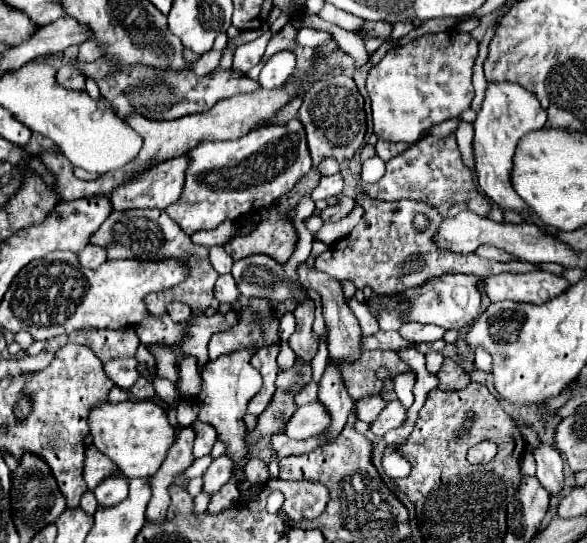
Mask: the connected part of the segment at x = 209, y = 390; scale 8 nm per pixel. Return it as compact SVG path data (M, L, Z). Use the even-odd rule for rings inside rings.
M243 348L241 352L231 352L229 356L219 356L217 360L209 360L201 370L203 390L197 396L197 404L201 408L199 420L209 422L217 430L217 438L225 444L225 454L233 460L233 476L237 484L245 482L245 470L239 468L237 464L249 458L249 450L245 442L247 426L243 422L243 416L249 400L261 390L261 374L257 372L257 368L251 366L253 352L255 352L253 348Z

